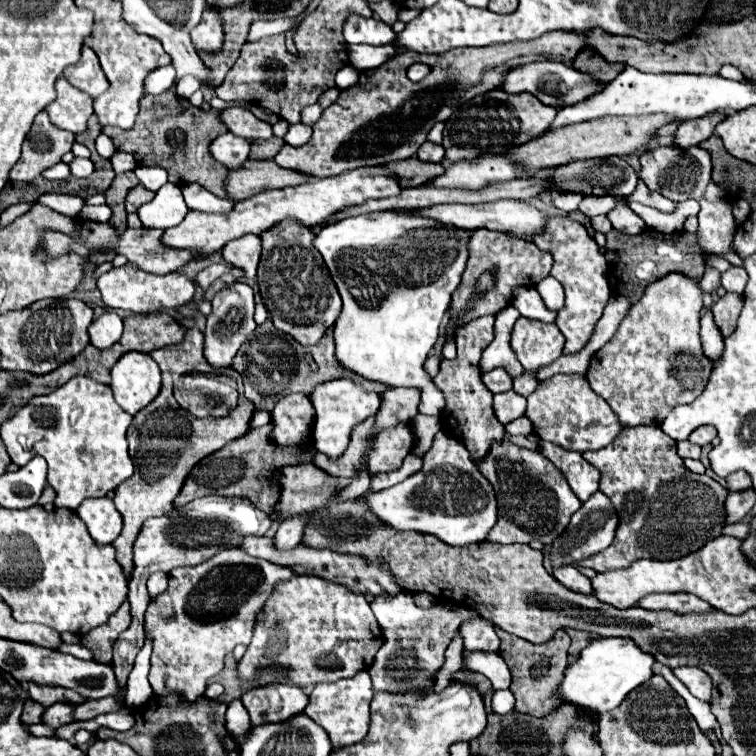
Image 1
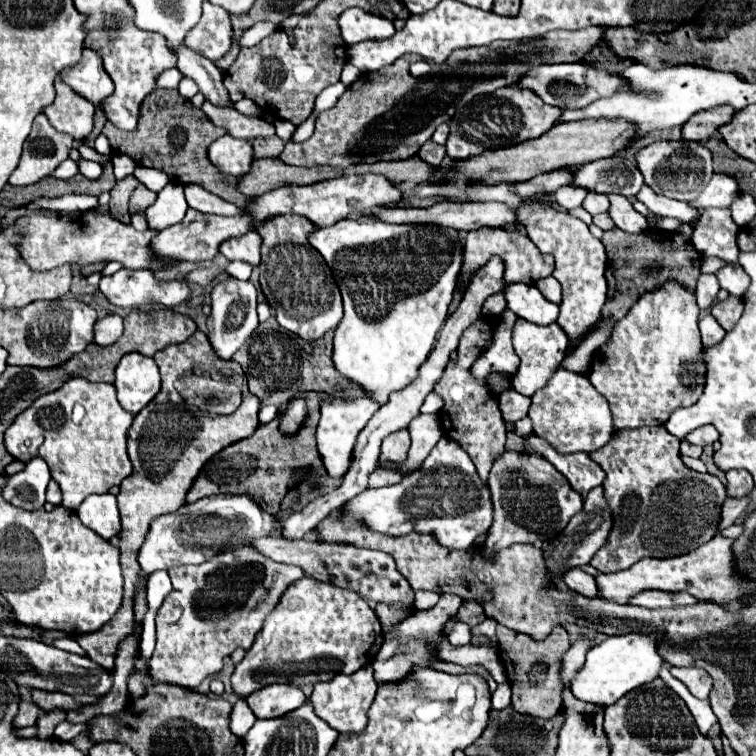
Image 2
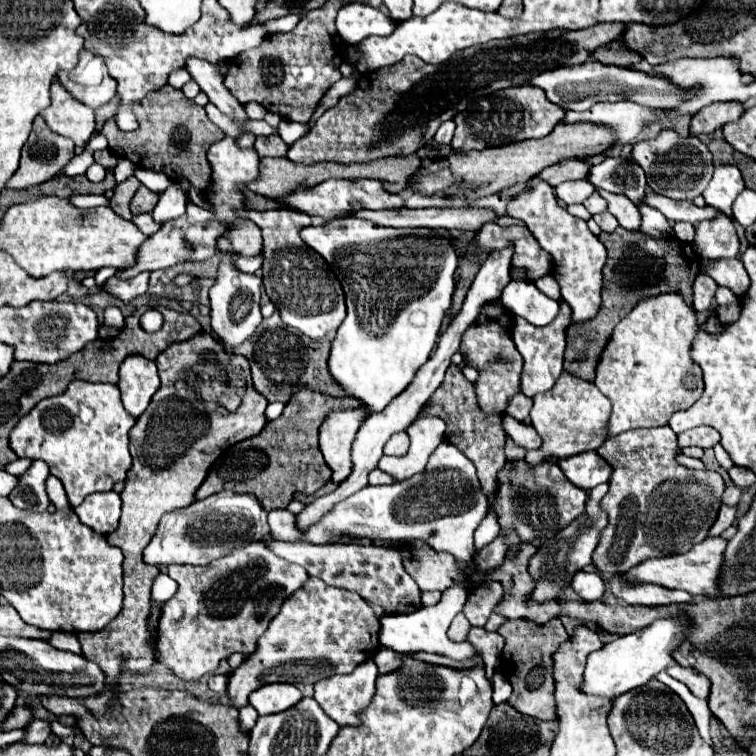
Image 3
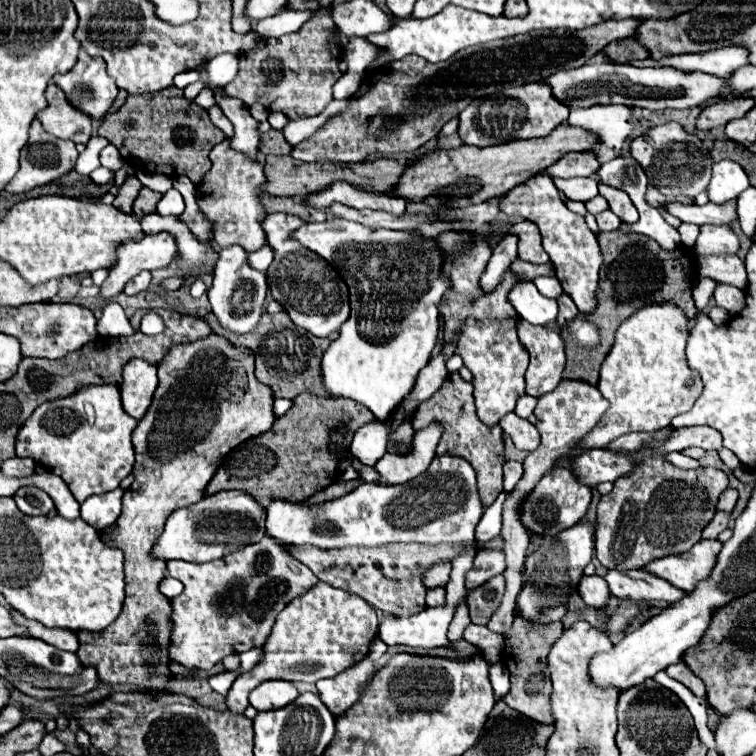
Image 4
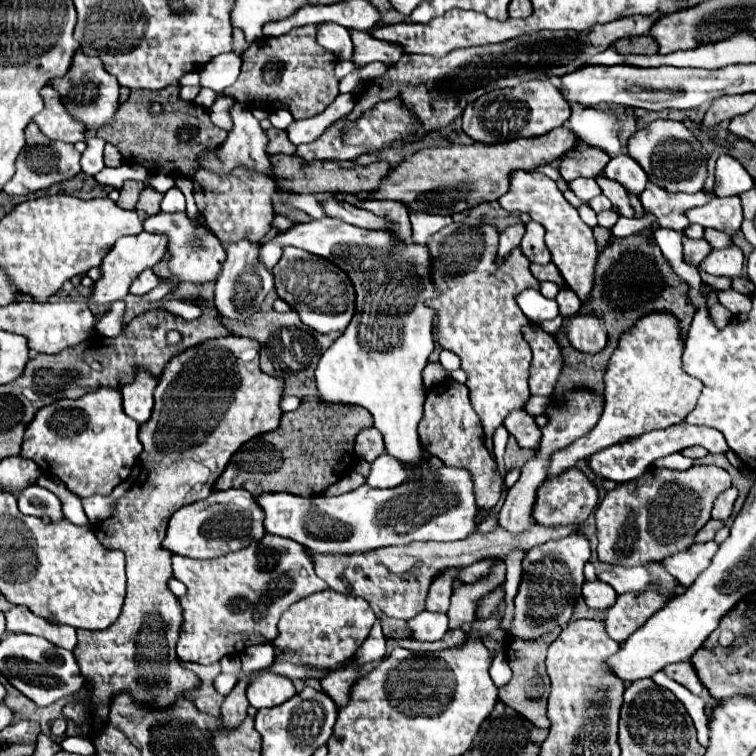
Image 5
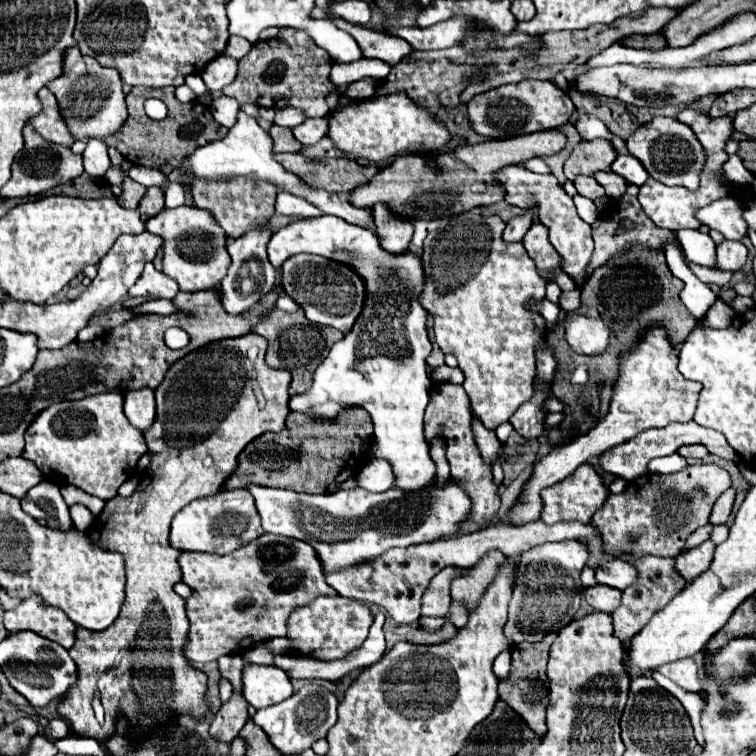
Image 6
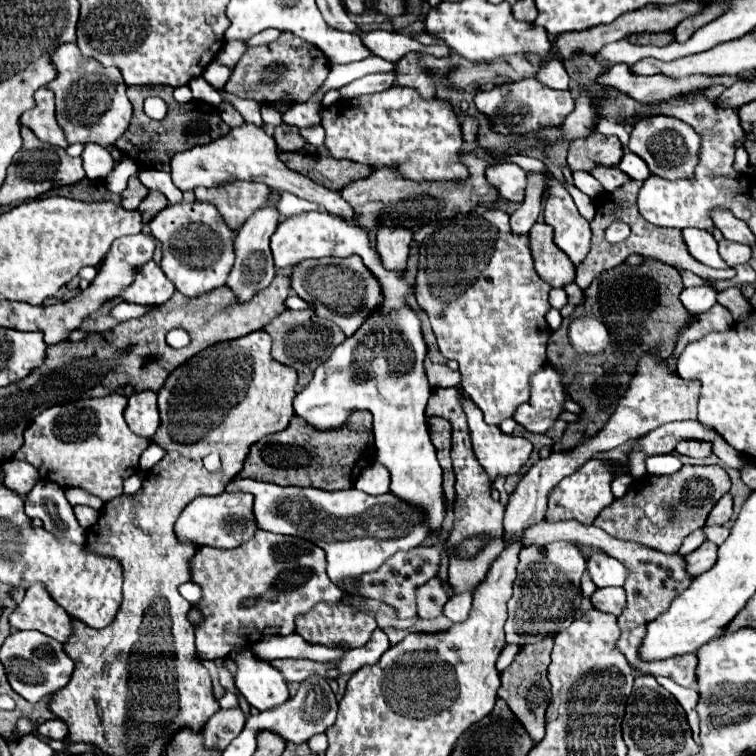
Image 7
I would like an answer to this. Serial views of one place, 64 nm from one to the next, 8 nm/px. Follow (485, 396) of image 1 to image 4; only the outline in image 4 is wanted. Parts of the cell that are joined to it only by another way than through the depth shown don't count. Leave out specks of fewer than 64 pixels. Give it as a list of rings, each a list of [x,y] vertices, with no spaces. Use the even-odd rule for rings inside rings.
[[[452,372],[446,382],[440,386],[440,390],[420,404],[412,418],[414,428],[422,428],[434,420],[444,424],[444,434],[438,444],[438,454],[450,452],[466,458],[478,476],[478,492],[482,496],[484,506],[490,506],[498,494],[502,492],[502,464],[504,464],[504,432],[496,424],[496,428],[484,426],[484,422],[476,414],[474,396],[472,396],[472,384],[464,382],[458,372]]]

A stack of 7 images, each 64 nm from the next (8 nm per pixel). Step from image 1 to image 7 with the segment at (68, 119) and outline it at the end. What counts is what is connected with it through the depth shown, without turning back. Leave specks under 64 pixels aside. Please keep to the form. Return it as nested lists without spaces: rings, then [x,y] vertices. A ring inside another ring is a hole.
[[[40,88],[34,94],[34,98],[36,98],[36,108],[28,110],[22,116],[22,126],[28,126],[40,140],[66,148],[68,146],[66,136],[64,136],[62,128],[56,122],[54,94],[48,88]]]

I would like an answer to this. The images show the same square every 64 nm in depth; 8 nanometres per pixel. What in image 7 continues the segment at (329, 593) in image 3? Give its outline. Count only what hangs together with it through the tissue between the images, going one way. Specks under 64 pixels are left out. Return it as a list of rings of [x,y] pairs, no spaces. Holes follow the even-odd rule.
[[[342,600],[338,604],[316,604],[312,612],[296,616],[296,634],[300,634],[310,644],[328,644],[330,648],[344,648],[344,650],[358,648],[368,642],[374,628],[376,628],[374,616],[350,604],[344,604]],[[240,706],[218,710],[206,724],[204,724],[204,738],[208,748],[224,750],[244,728],[246,716]]]

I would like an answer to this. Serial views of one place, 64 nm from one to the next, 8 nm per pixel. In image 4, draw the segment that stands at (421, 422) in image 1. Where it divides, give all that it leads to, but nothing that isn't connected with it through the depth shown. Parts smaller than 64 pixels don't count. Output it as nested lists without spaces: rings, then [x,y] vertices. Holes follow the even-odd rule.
[[[432,422],[414,432],[412,452],[404,456],[386,452],[374,466],[380,472],[380,484],[404,484],[426,472],[430,466],[444,428],[440,422]]]

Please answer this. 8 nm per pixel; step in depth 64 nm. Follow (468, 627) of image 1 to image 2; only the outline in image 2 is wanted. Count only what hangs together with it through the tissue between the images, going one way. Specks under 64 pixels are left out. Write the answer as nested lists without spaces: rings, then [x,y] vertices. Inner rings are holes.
[[[486,618],[484,622],[476,624],[476,626],[470,626],[470,632],[472,632],[472,640],[470,644],[474,646],[484,646],[484,644],[496,644],[496,626],[498,622],[496,620],[490,620]]]

